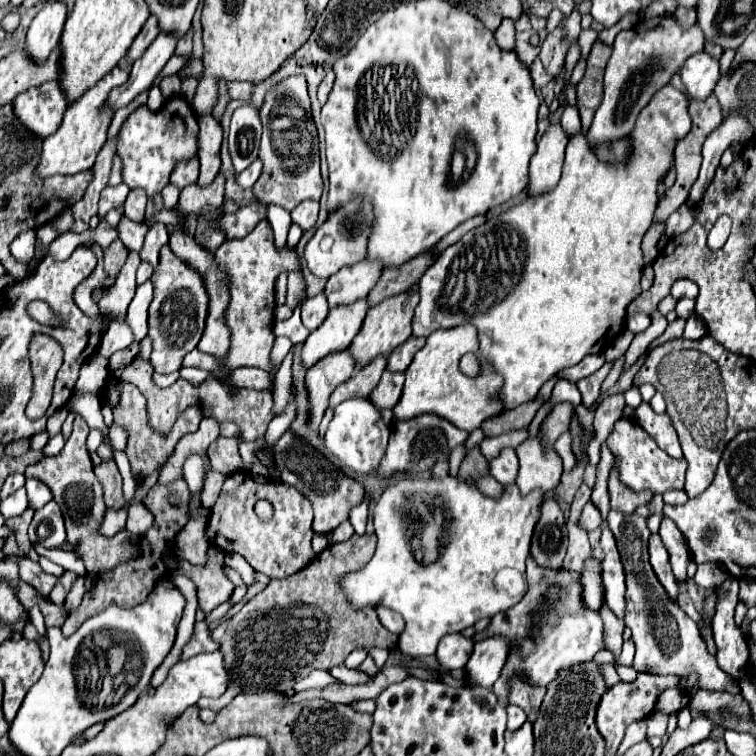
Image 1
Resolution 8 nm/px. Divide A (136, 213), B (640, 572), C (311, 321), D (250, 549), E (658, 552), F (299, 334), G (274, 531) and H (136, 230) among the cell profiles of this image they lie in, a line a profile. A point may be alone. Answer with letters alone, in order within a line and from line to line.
A
B
C
D G
E
F
H

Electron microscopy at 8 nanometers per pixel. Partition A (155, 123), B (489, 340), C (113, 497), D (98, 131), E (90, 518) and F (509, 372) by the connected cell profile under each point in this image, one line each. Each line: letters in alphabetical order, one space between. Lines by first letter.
A
B F
C
D
E

